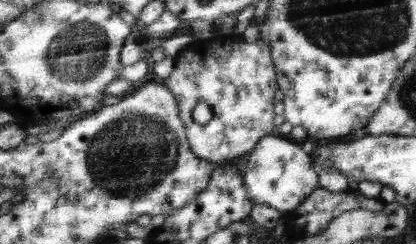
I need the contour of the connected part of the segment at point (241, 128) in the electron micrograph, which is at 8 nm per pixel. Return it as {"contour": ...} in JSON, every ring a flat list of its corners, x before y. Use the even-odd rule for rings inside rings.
{"contour":[[260,36,256,42,245,40,232,44,232,48,224,48,226,54,220,56,203,56,199,48,176,56,173,71,162,80,163,85,173,94,179,108,179,117,185,126,187,141,191,151,198,157,208,160,214,166,233,164,238,156,250,152,254,145,266,135,276,133,274,126,274,96,279,88,271,48],[198,102,206,102,211,106,213,116,206,124,199,124,192,118,192,110]]}

